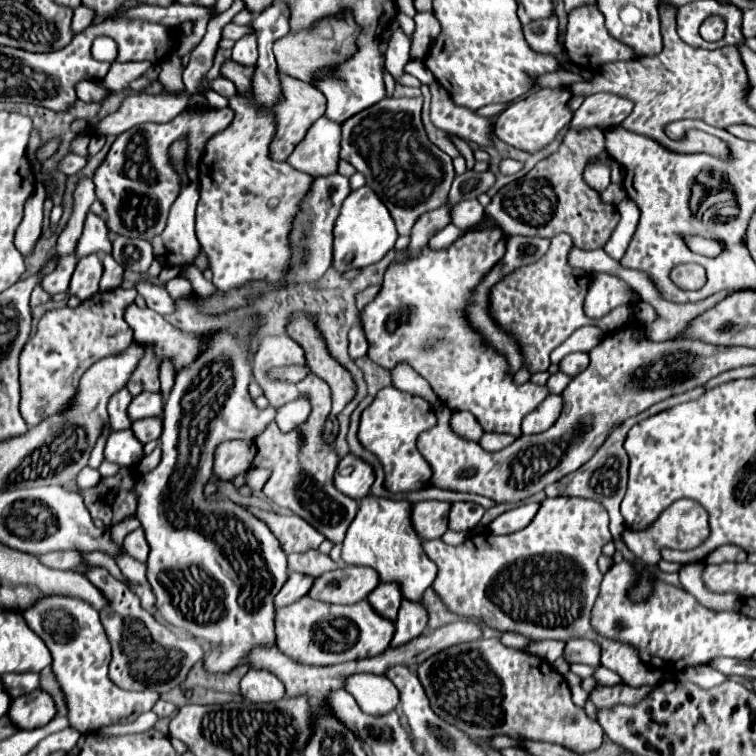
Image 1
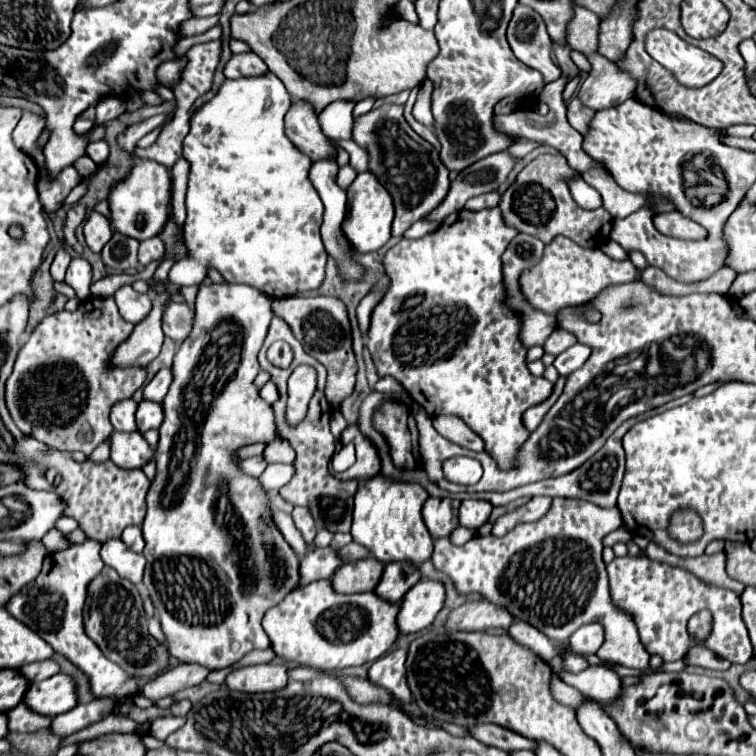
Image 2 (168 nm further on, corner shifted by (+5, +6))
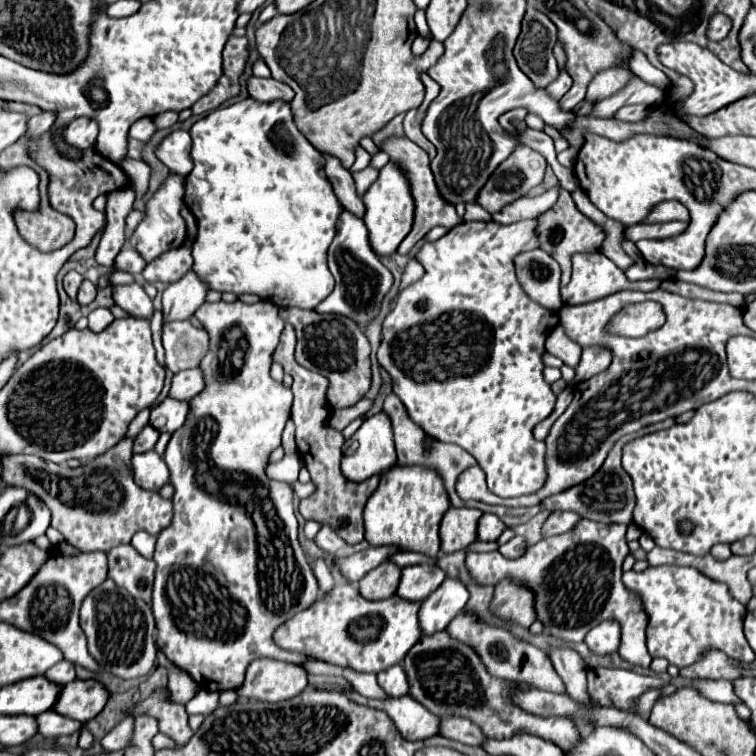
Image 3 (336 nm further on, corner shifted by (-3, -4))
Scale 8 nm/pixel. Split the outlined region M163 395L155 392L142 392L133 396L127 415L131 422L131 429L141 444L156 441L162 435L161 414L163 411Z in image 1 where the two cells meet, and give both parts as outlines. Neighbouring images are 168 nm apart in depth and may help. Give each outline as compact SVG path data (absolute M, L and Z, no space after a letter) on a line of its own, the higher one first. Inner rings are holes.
M142 392L133 396L127 415L131 422L142 420L142 418L161 417L163 411L163 395L155 392Z
M161 417L142 418L131 424L132 433L141 444L156 441L162 435Z

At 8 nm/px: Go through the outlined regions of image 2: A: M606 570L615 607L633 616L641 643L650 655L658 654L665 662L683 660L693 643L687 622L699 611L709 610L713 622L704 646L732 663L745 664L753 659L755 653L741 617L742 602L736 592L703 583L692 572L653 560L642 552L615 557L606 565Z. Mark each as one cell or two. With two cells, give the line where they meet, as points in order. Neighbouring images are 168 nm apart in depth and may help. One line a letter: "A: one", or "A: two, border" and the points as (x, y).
A: one

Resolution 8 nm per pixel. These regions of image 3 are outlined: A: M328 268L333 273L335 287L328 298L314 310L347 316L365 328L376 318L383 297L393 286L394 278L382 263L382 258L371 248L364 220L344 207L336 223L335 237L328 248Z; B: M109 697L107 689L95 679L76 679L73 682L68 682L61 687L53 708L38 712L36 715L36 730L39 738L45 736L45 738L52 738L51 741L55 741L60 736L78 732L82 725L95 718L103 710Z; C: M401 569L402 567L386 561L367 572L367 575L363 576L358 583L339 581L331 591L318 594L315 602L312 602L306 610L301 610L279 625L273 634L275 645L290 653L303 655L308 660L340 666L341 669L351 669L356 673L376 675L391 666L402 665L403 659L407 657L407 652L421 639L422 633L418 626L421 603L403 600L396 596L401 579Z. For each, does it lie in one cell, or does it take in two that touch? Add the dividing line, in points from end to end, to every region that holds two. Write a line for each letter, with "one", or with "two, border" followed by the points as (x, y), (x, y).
A: one
B: two, border (51, 709), (64, 717), (69, 717), (82, 724)
C: two, border (358, 583), (357, 590), (367, 599), (383, 599), (393, 594), (395, 595)

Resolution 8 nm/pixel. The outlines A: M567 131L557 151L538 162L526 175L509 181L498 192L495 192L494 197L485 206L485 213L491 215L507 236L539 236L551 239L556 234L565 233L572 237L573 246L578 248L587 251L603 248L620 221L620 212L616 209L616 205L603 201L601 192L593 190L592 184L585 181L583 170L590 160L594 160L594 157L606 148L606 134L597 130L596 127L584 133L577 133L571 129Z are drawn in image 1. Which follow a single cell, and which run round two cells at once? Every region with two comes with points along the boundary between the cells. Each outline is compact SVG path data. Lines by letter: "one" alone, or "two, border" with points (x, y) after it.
A: one

